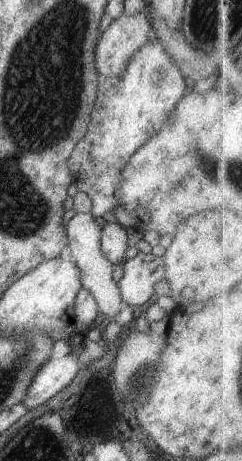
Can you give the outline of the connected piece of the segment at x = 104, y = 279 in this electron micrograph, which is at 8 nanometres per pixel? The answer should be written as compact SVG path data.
M77 213L66 225L68 236L68 252L66 257L80 268L80 283L97 301L98 309L103 314L114 318L123 308L123 300L118 283L113 281L114 264L102 253L100 242L102 228L95 222L91 213Z

